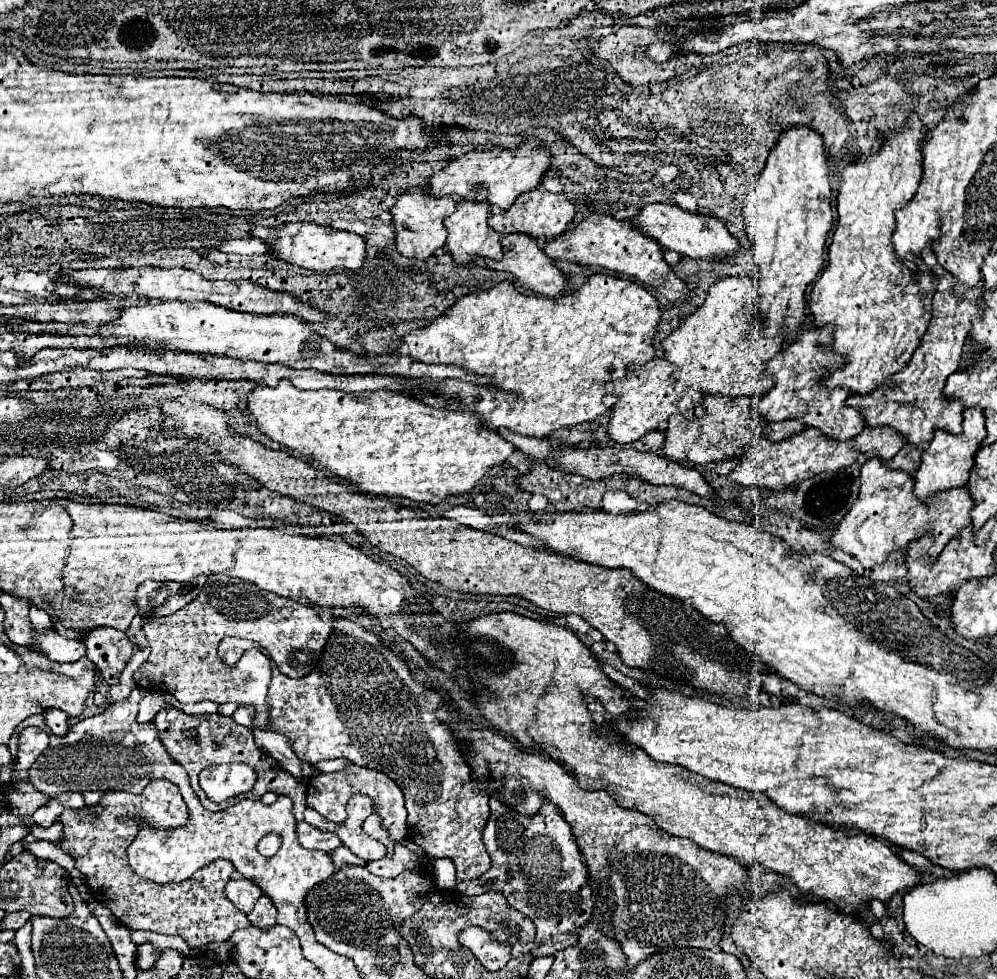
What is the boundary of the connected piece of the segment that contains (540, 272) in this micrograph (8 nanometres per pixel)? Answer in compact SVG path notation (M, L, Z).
M505 234L501 238L501 246L503 246L503 260L485 260L485 266L491 270L505 270L511 272L519 284L523 284L525 288L543 294L543 296L559 296L565 292L567 280L563 278L563 274L559 272L559 268L553 264L553 260L549 260L545 256L545 252L537 246L537 242L533 240L533 236L527 234Z

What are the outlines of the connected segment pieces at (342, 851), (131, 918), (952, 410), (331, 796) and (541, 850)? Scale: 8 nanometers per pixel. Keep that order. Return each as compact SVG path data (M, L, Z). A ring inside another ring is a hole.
M345 846L333 850L333 852L331 852L331 858L333 858L333 862L335 862L337 868L341 868L345 862L349 862L349 864L361 864L361 858L353 856L353 852L351 852L349 848L345 848Z
M153 780L139 796L107 792L101 798L95 816L81 816L77 810L65 810L61 818L65 822L65 838L59 848L75 858L75 864L85 876L95 900L107 906L127 928L181 936L191 948L199 948L211 942L225 942L237 928L251 926L247 916L225 896L225 884L235 872L229 860L211 862L179 884L157 884L140 878L131 870L127 848L137 836L141 822L159 828L177 828L187 824L187 806L181 792L171 782Z
M923 250L921 258L937 274L937 290L931 300L931 306L933 306L931 324L921 344L913 352L909 366L905 366L899 374L893 376L895 378L893 386L881 386L881 390L873 390L873 394L855 396L859 402L857 406L863 408L867 426L891 426L899 430L913 446L925 446L933 438L935 428L943 428L953 434L961 432L961 422L963 422L961 402L949 402L943 396L943 386L947 376L953 374L963 362L965 338L969 336L975 308L981 302L979 286L969 288L961 296L953 294L953 286L957 282L943 266L937 266L937 258L933 258L933 250Z
M347 764L347 768L339 770L339 772L331 772L331 774L319 774L317 778L309 780L307 784L307 806L317 810L319 814L323 814L325 818L329 818L331 822L343 822L343 812L345 812L345 804L349 802L349 798L353 794L365 794L373 800L375 812L381 818L381 824L385 826L385 830L389 830L389 836L395 842L401 842L407 836L407 810L405 810L405 800L403 800L403 792L401 788L383 772L373 770L373 768L363 768L357 764Z
M497 794L489 800L491 806L491 818L487 822L487 828L483 832L485 848L493 860L491 870L485 872L477 882L462 881L456 886L456 891L465 896L479 896L489 890L499 890L505 894L507 904L519 912L523 912L527 918L533 920L536 927L535 950L533 958L553 955L559 950L565 950L569 946L577 944L577 928L585 926L585 922L593 914L593 894L589 886L589 874L587 866L583 862L583 856L579 852L579 846L575 844L575 838L571 834L571 826L561 818L561 812L553 804L545 804L543 810L537 816L521 816L513 812L509 806L505 806Z

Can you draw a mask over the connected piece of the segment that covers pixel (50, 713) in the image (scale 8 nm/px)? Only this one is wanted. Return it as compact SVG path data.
M51 708L51 710L45 710L43 716L45 716L45 722L55 736L65 736L69 732L69 724L67 724L69 716L63 710Z

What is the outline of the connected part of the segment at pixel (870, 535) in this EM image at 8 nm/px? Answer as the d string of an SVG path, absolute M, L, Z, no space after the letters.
M869 458L861 468L859 498L855 500L855 504L851 506L851 510L847 512L843 522L833 530L831 542L835 548L841 548L843 552L855 556L865 568L871 568L875 564L885 562L889 552L899 550L899 548L907 548L909 542L921 538L923 534L931 534L935 538L935 546L929 550L929 556L935 560L941 554L943 546L951 538L955 538L963 526L971 524L971 516L969 516L971 508L973 508L973 496L969 494L967 486L963 486L961 490L945 490L945 494L937 494L937 498L933 498L933 502L921 502L913 494L913 476L911 474L901 472L901 470L891 470L883 462L879 462L877 458Z

